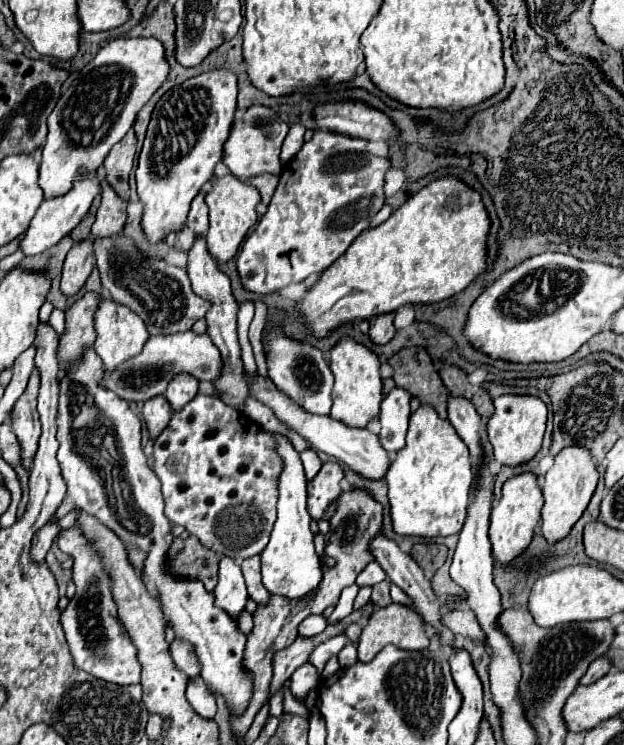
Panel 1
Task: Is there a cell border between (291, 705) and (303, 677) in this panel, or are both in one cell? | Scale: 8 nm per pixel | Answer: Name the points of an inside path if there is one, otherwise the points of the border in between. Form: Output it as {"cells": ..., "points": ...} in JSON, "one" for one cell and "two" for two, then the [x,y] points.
{"cells":"two","points":[[290,689],[292,691],[292,694],[298,701],[305,703]]}

